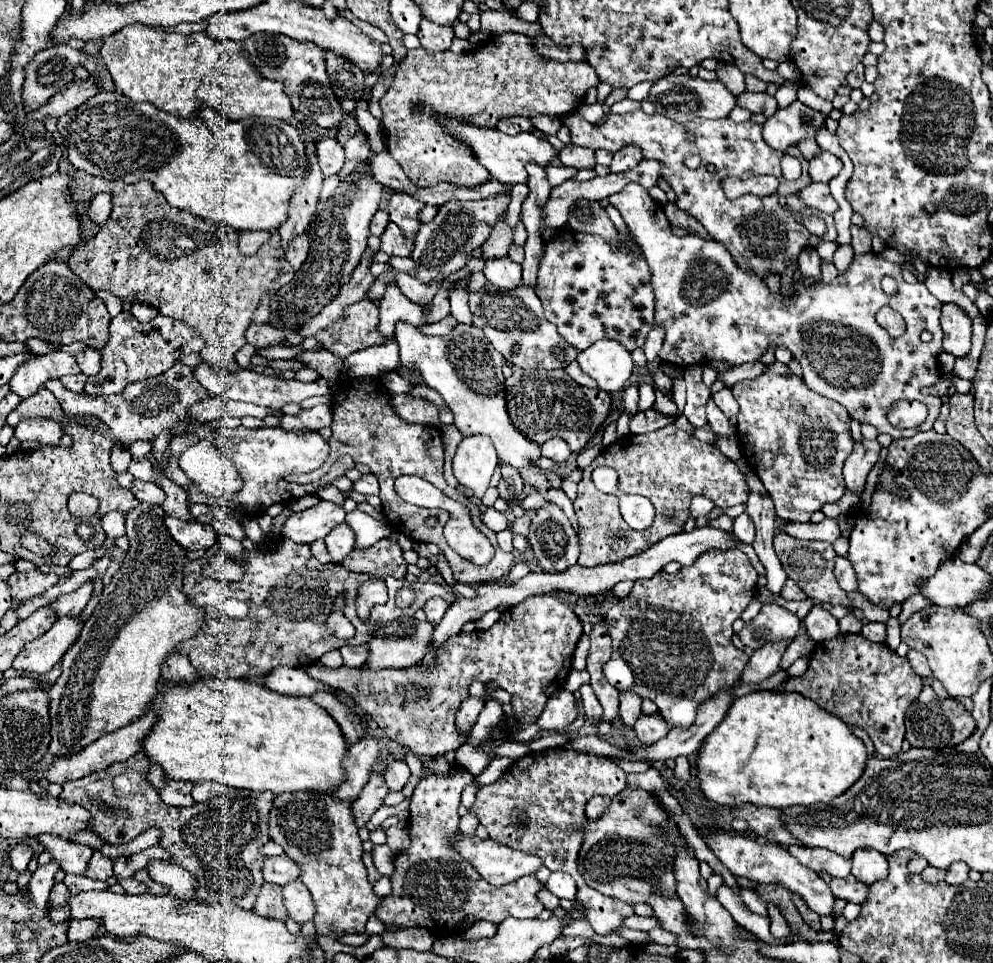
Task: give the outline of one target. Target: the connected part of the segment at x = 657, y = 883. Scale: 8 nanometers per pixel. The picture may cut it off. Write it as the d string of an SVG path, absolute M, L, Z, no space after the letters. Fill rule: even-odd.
M631 788L619 792L599 820L587 820L583 824L583 844L579 852L579 870L587 884L597 892L619 898L627 904L647 902L655 888L665 896L673 896L673 850L655 836L655 828L651 828L651 824L659 826L661 832L679 836L675 822L669 820L657 798L645 790ZM639 812L641 818L637 816Z

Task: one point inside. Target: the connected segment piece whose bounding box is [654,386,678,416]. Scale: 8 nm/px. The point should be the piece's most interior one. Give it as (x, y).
(663, 404)

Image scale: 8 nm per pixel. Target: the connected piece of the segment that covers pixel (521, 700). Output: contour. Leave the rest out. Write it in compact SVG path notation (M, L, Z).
M531 596L525 602L521 602L515 608L509 608L501 614L499 622L495 622L489 630L475 630L475 632L459 632L451 638L447 638L439 650L435 652L435 662L431 666L407 666L407 668L385 668L385 670L363 670L363 668L333 668L321 666L319 662L307 666L307 674L311 678L327 682L331 688L343 690L349 694L355 704L369 714L377 726L383 730L383 734L395 742L399 742L403 748L409 748L421 758L433 758L441 756L445 752L457 750L463 746L469 738L469 734L461 734L455 724L455 712L459 710L461 702L469 698L469 686L471 682L495 682L499 688L507 690L511 694L511 710L515 720L521 726L533 724L543 708L545 702L559 690L565 688L565 680L571 670L571 656L575 650L577 640L581 638L581 622L577 620L577 614L569 604L563 604L555 596Z

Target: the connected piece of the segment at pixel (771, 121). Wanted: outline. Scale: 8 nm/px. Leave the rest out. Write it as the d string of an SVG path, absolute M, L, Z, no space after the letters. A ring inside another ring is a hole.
M795 100L791 106L779 108L771 118L767 118L767 122L763 124L763 138L771 148L787 150L787 146L797 144L801 138L815 138L815 132L821 128L821 122L823 122L823 116L817 110L811 110L803 102Z

